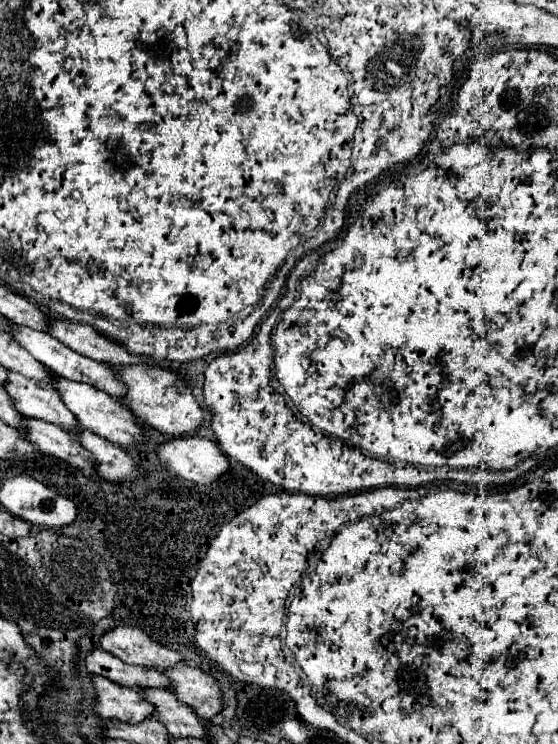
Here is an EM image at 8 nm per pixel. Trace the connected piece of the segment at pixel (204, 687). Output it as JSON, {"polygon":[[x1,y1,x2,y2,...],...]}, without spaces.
{"polygon":[[180,665,180,669,164,669,162,673,172,677,174,693,178,693,180,701,192,705,200,717,210,721,222,711,222,691,216,677,188,665]]}

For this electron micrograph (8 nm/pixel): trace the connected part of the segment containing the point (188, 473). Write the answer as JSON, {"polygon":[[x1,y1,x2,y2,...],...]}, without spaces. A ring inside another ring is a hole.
{"polygon":[[200,435,166,441,156,447,156,455,168,471,198,485,212,485,230,469,218,445]]}

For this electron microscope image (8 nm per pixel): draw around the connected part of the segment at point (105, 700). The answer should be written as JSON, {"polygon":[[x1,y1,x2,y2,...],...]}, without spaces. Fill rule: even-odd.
{"polygon":[[94,677,96,687,96,711,102,719,116,719,128,725,142,723,154,715,154,705,146,701,136,689,116,685,108,679]]}

